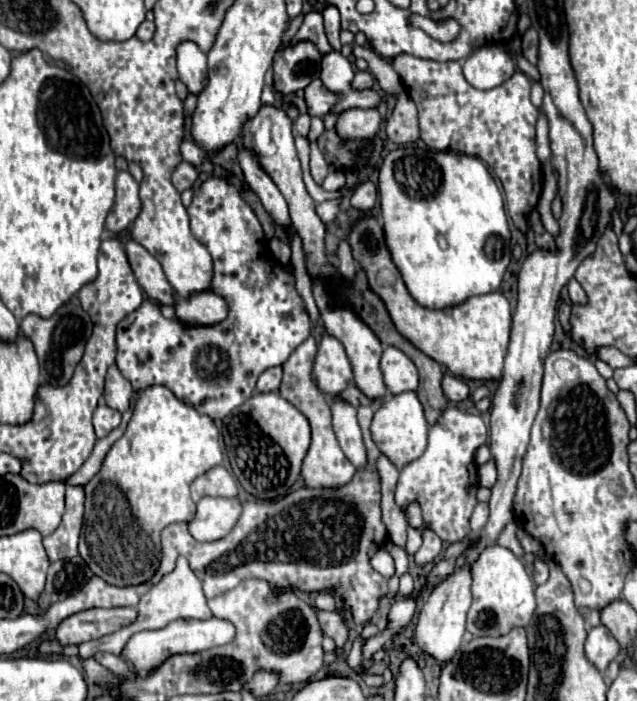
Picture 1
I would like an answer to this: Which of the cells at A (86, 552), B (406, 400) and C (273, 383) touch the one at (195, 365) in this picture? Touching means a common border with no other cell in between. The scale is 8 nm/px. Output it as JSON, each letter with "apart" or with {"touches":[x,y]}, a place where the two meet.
{"A":{"touches":[180,400]},"B":"apart","C":{"touches":[262,372]}}

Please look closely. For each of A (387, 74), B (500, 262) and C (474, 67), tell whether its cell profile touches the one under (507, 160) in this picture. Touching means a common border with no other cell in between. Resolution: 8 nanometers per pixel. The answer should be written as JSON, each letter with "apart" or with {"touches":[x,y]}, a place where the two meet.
{"A":{"touches":[397,74]},"B":{"touches":[486,167]},"C":{"touches":[480,88]}}

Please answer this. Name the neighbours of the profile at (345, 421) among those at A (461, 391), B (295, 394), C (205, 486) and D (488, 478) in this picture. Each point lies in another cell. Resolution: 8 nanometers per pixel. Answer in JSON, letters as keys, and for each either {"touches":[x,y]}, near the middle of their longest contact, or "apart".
{"A":"apart","B":{"touches":[336,436]},"C":"apart","D":"apart"}

